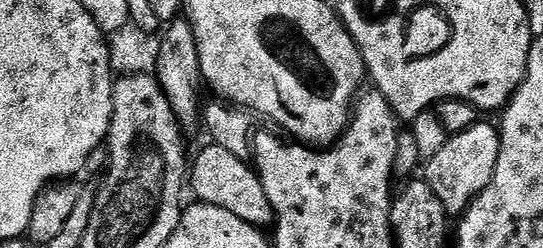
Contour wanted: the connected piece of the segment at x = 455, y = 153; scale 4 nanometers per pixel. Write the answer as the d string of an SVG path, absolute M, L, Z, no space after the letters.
M480 120L475 125L465 128L465 132L450 135L445 148L441 148L437 156L426 159L425 181L429 188L433 188L433 192L437 192L441 204L445 204L448 215L461 216L467 211L471 201L485 188L489 188L493 172L497 172L497 156L500 152L499 126L490 126L486 120Z

